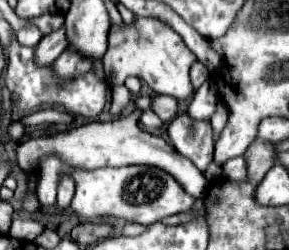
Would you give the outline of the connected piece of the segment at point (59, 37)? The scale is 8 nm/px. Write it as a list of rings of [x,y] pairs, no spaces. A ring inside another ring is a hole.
[[[57,29],[53,31],[53,35],[45,35],[37,47],[35,47],[35,55],[33,61],[39,67],[45,67],[49,63],[53,63],[67,47],[67,39],[65,39],[65,29]]]

